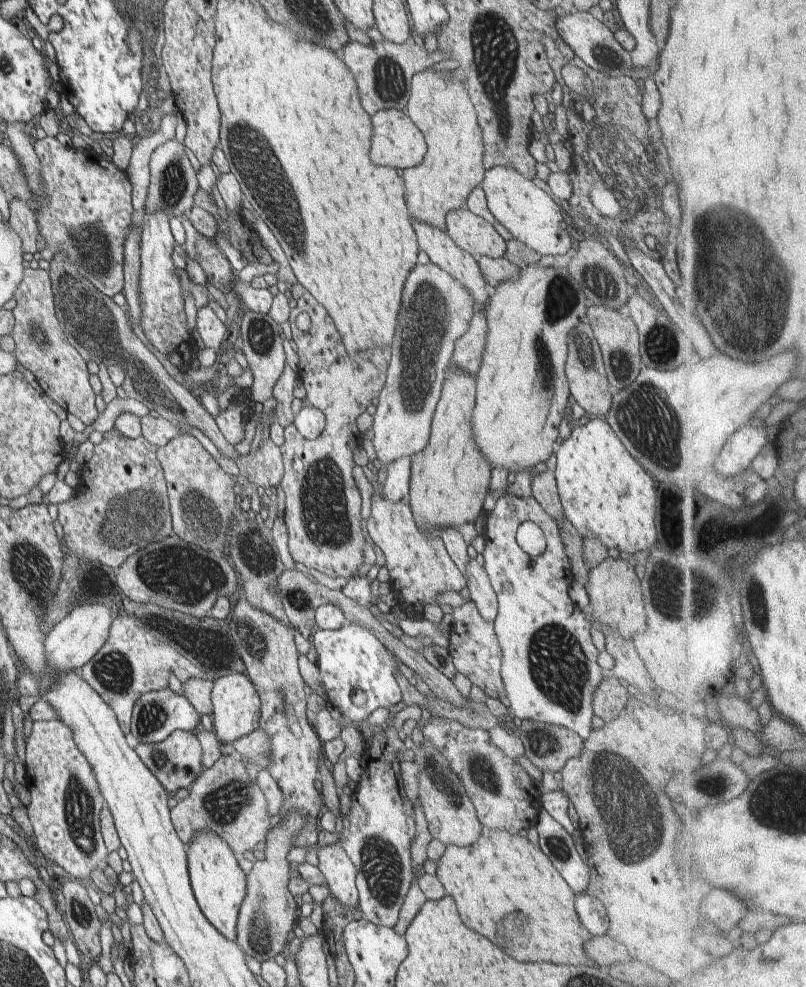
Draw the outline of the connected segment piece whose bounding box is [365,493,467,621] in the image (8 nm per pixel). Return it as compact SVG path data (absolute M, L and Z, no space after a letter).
M374 494L365 531L372 544L379 546L384 553L385 566L390 572L392 582L392 601L405 606L406 617L414 621L425 620L425 604L439 606L436 602L438 594L448 590L458 593L467 585L466 576L448 554L438 532L425 531L416 524L409 495L398 502L392 502L382 494Z

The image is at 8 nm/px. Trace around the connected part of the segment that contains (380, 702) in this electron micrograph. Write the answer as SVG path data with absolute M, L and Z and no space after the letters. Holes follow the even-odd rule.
M350 623L334 630L317 628L311 640L314 650L312 657L320 665L321 683L330 702L342 715L356 723L367 719L376 708L389 709L400 702L402 692L396 680L396 670L399 670L397 660L400 660L366 627ZM358 688L366 694L364 706L352 703L352 690Z

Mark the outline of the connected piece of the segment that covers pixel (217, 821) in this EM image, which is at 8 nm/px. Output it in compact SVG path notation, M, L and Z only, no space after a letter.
M221 755L211 767L203 769L190 786L187 797L171 809L172 824L184 846L189 845L196 831L217 832L239 858L246 850L254 850L264 840L266 843L272 815L268 814L268 802L262 789L256 780L250 779L247 765L240 758Z

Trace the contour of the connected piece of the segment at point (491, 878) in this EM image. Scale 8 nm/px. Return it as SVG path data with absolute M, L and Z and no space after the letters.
M483 826L480 838L467 847L456 845L446 846L444 855L439 859L437 874L445 891L456 901L462 922L467 924L500 924L504 916L512 912L522 912L526 918L536 920L536 924L528 924L532 930L532 944L534 948L528 950L526 962L554 962L554 964L588 964L594 962L584 952L584 942L592 938L591 932L582 924L575 909L576 893L552 864L549 856L532 843L518 834L509 833L506 829L491 829Z

